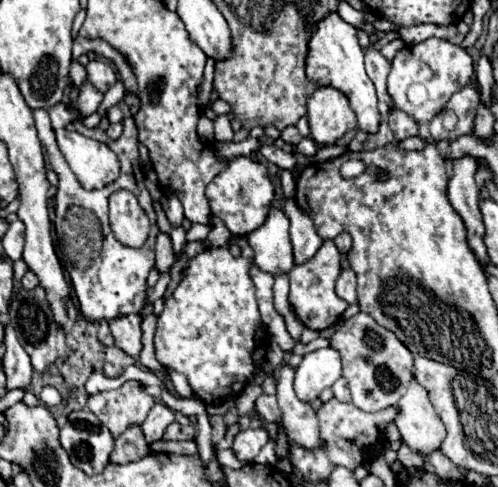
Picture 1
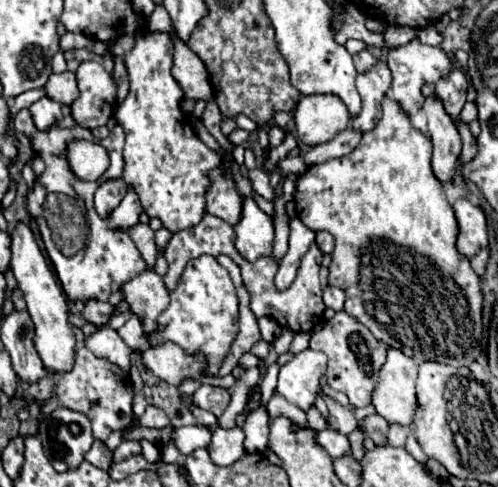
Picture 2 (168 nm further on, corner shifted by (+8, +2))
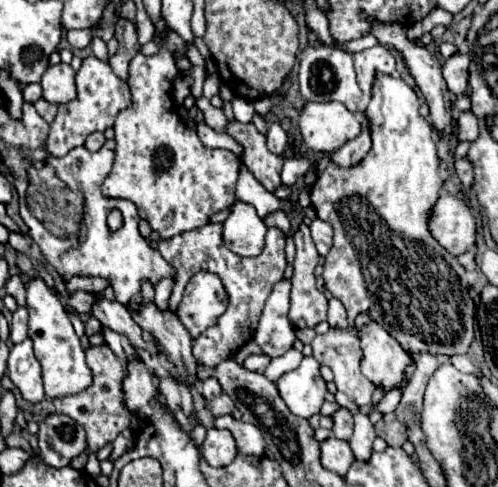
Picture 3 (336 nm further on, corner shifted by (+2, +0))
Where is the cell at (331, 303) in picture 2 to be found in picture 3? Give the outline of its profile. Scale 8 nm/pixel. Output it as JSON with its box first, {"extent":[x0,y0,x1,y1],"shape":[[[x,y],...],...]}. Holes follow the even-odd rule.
{"extent":[328,298,348,328],"shape":[[[338,298],[328,300],[328,324],[338,326],[338,328],[348,328],[346,310],[344,310],[344,304]]]}

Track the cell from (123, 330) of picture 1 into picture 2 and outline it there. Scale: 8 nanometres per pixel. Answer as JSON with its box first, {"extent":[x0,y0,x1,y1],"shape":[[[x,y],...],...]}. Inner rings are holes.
{"extent":[82,300,114,326],"shape":[[[86,300],[84,302],[84,310],[82,310],[82,316],[92,322],[94,326],[100,326],[100,324],[106,324],[112,316],[112,310],[114,306],[110,306],[108,302],[100,302],[100,300]]]}

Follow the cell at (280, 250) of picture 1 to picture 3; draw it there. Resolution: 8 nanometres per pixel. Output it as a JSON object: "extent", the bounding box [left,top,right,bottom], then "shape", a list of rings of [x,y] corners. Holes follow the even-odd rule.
{"extent":[224,202,266,256],"shape":[[[234,202],[232,214],[224,220],[224,242],[238,256],[258,256],[264,248],[266,224],[252,204]]]}

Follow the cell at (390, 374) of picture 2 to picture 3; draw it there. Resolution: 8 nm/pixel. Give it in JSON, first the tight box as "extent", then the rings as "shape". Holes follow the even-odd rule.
{"extent":[356,316,412,394],"shape":[[[368,316],[356,318],[356,332],[364,350],[362,374],[384,394],[398,388],[406,368],[412,364],[410,354]]]}

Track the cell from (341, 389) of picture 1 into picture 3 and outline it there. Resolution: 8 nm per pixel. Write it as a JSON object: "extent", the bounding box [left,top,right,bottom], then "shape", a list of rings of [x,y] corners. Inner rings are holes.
{"extent":[332,406,354,440],"shape":[[[340,406],[334,414],[332,414],[332,420],[334,420],[334,426],[332,426],[332,432],[336,438],[340,440],[350,440],[352,438],[352,430],[354,430],[354,420],[352,420],[352,412],[344,406]]]}

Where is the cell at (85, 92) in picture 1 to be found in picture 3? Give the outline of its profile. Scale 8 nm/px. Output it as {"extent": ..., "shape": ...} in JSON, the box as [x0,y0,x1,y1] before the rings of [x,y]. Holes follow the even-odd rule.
{"extent":[42,64,76,104],"shape":[[[68,64],[50,66],[42,76],[42,90],[44,98],[52,104],[64,104],[74,100],[76,96],[76,84],[74,84],[76,72]]]}

